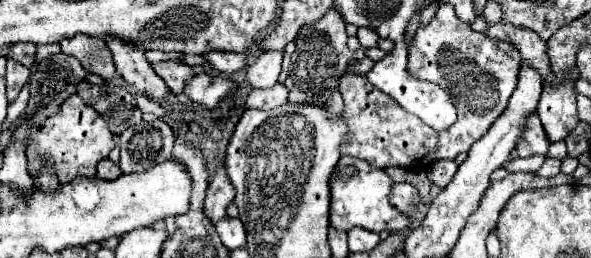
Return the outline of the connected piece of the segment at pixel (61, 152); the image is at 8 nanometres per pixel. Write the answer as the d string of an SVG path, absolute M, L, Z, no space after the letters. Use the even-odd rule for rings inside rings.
M70 96L62 104L60 112L56 116L48 118L42 128L34 128L32 124L22 124L16 132L16 136L24 138L26 130L30 130L30 138L28 138L28 146L26 146L30 176L34 176L38 172L40 160L44 156L48 156L48 158L52 158L54 168L56 168L62 184L72 182L76 176L94 178L96 176L96 164L100 160L108 158L110 150L116 146L114 134L110 132L110 128L102 120L102 116L98 112L94 112L94 108L84 104L78 96Z

